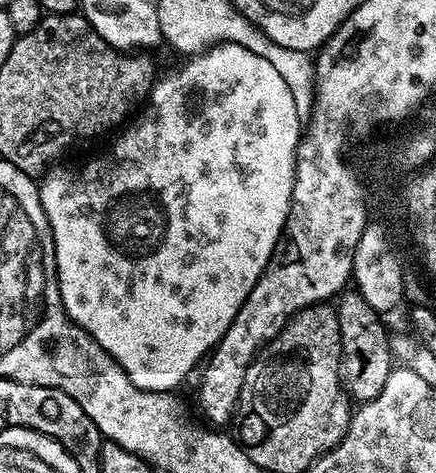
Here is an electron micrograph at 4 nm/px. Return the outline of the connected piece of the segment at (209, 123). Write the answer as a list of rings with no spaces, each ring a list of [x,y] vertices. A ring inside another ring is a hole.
[[[221,43],[185,58],[183,62],[177,71],[161,74],[155,80],[147,95],[146,106],[123,128],[125,131],[113,141],[112,148],[105,155],[88,159],[81,167],[53,165],[38,183],[42,209],[54,237],[56,280],[64,311],[109,359],[124,370],[135,387],[143,391],[175,392],[176,386],[196,366],[196,370],[201,366],[202,360],[220,342],[226,329],[230,329],[230,321],[234,321],[238,309],[242,309],[250,289],[254,289],[258,277],[272,260],[284,234],[284,222],[292,208],[292,190],[296,180],[296,146],[302,138],[302,112],[296,108],[286,81],[282,81],[278,69],[274,69],[266,57],[258,57],[258,53],[250,53],[250,49],[240,45]]]

